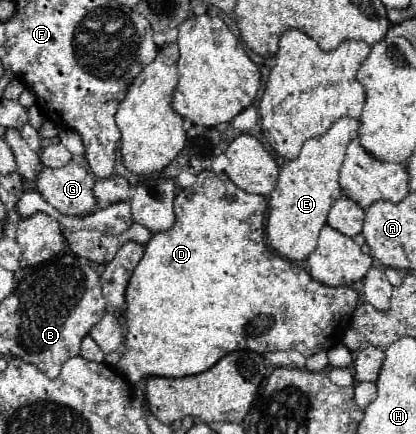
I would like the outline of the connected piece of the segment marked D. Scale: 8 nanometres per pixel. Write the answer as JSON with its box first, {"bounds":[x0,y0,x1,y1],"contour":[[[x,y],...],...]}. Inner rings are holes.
{"bounds":[115,171,357,385],"contour":[[[201,171],[197,175],[197,183],[193,189],[181,189],[181,193],[175,199],[175,225],[169,231],[155,233],[151,241],[145,245],[145,253],[139,261],[139,265],[133,269],[133,275],[127,283],[123,301],[125,307],[121,311],[121,317],[127,325],[125,333],[125,353],[121,353],[121,359],[115,367],[115,371],[125,377],[131,385],[139,385],[149,377],[187,377],[187,375],[197,375],[213,367],[223,355],[237,351],[237,349],[253,349],[257,353],[269,353],[269,351],[279,351],[279,349],[297,349],[305,357],[315,355],[317,351],[329,351],[335,345],[341,343],[343,333],[351,325],[351,317],[357,307],[357,293],[351,287],[329,287],[319,281],[315,281],[307,271],[299,269],[297,265],[277,257],[271,253],[265,233],[263,233],[263,211],[265,211],[265,201],[259,195],[251,195],[243,189],[239,189],[225,173],[213,173],[213,171]]]}

